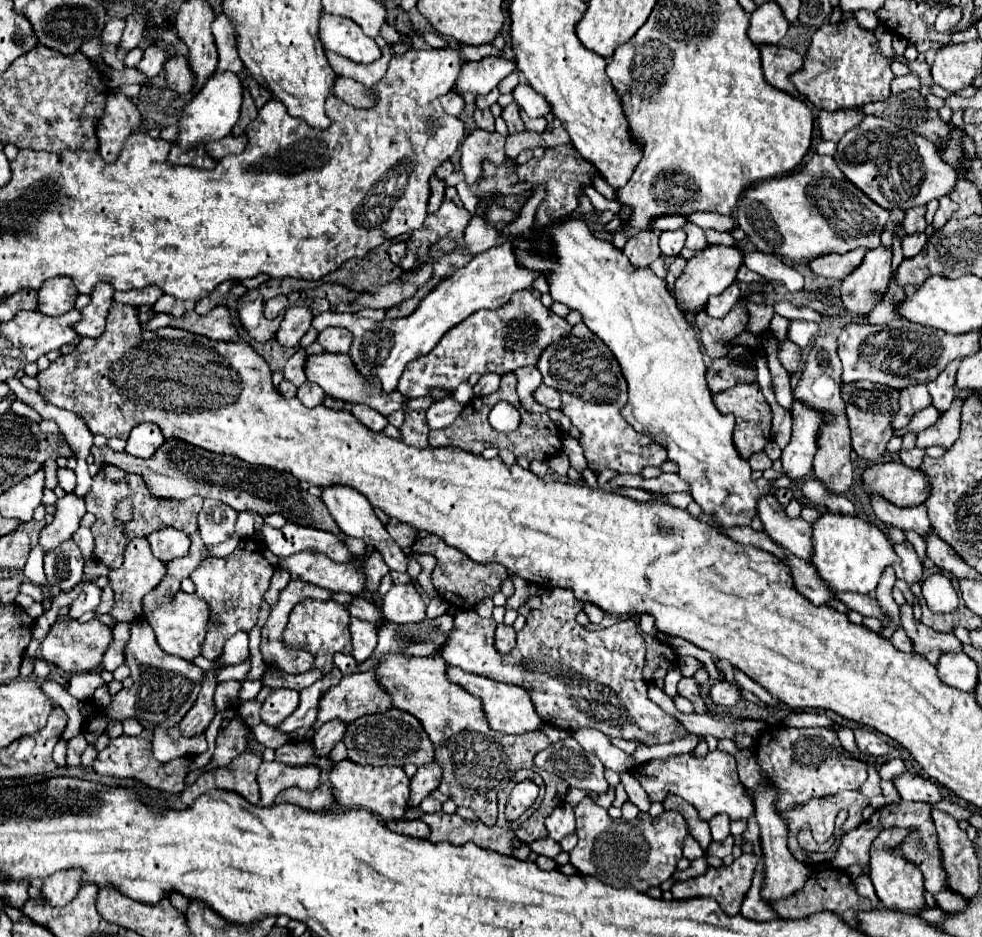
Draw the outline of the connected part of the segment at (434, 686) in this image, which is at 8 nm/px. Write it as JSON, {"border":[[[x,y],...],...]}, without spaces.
{"border":[[[387,655],[373,667],[379,685],[391,695],[393,707],[417,717],[435,745],[435,761],[443,769],[439,791],[451,795],[459,807],[469,807],[487,825],[497,821],[497,793],[503,791],[521,767],[535,769],[533,757],[547,749],[551,741],[541,733],[507,735],[493,731],[483,715],[479,697],[447,681],[447,663],[441,657]]]}

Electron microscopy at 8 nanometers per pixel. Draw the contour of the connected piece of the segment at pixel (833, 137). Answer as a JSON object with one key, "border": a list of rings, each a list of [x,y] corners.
{"border":[[[847,109],[847,111],[835,111],[835,113],[819,111],[817,123],[819,123],[821,139],[835,143],[835,141],[839,141],[849,129],[853,129],[861,119],[863,119],[863,115],[859,113],[859,109]]]}

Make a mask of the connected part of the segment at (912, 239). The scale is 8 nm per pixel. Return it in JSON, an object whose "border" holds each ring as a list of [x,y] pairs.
{"border":[[[915,233],[915,235],[905,235],[903,241],[901,241],[901,247],[903,247],[903,255],[905,257],[915,257],[927,243],[927,235],[923,233]]]}

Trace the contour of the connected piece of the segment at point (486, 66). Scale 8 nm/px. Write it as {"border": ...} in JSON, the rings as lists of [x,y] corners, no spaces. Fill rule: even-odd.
{"border":[[[485,57],[481,61],[467,61],[461,65],[457,79],[459,91],[471,91],[475,95],[489,93],[501,79],[515,71],[515,61],[503,57]]]}

